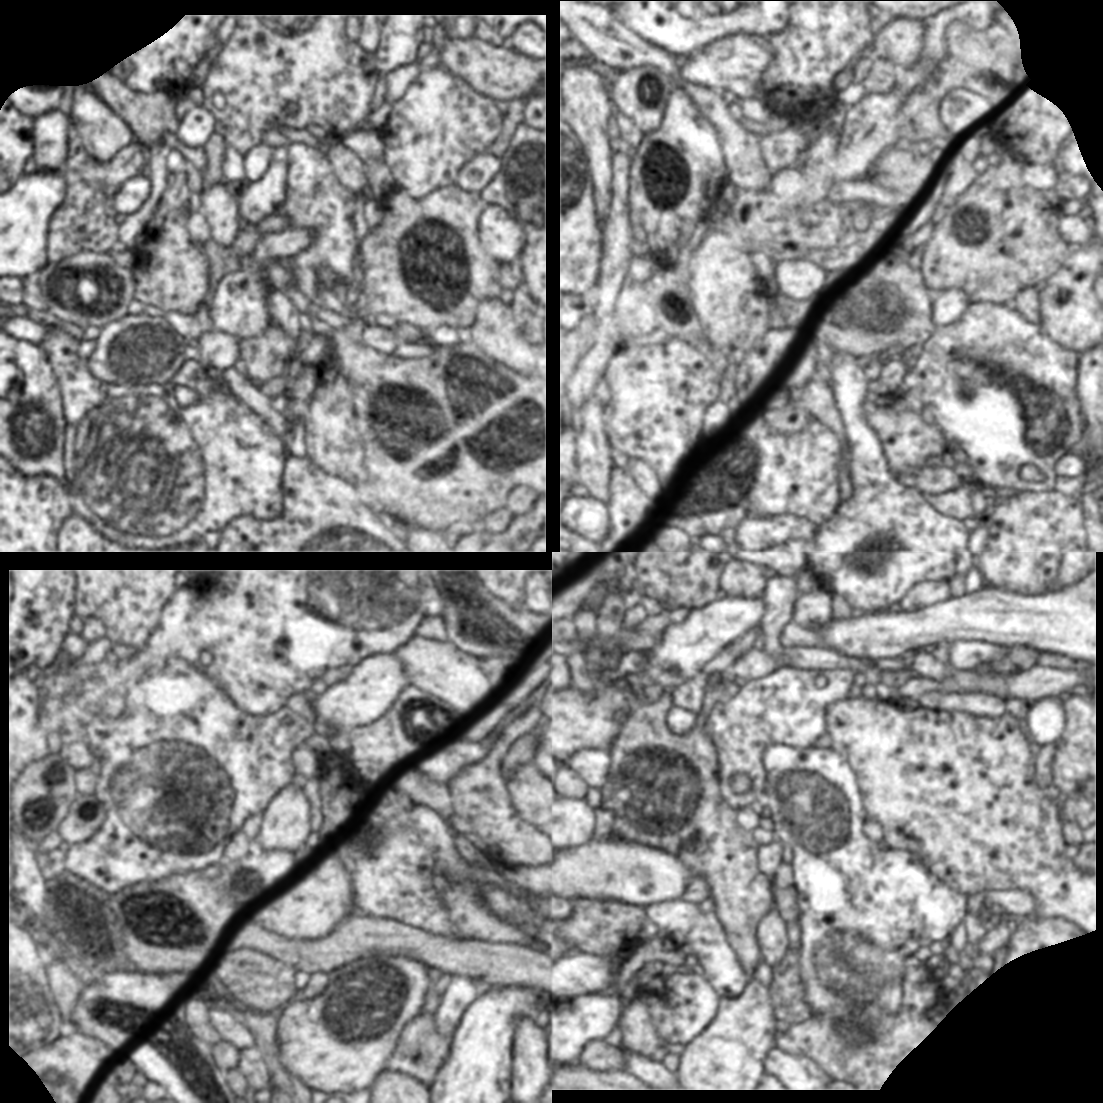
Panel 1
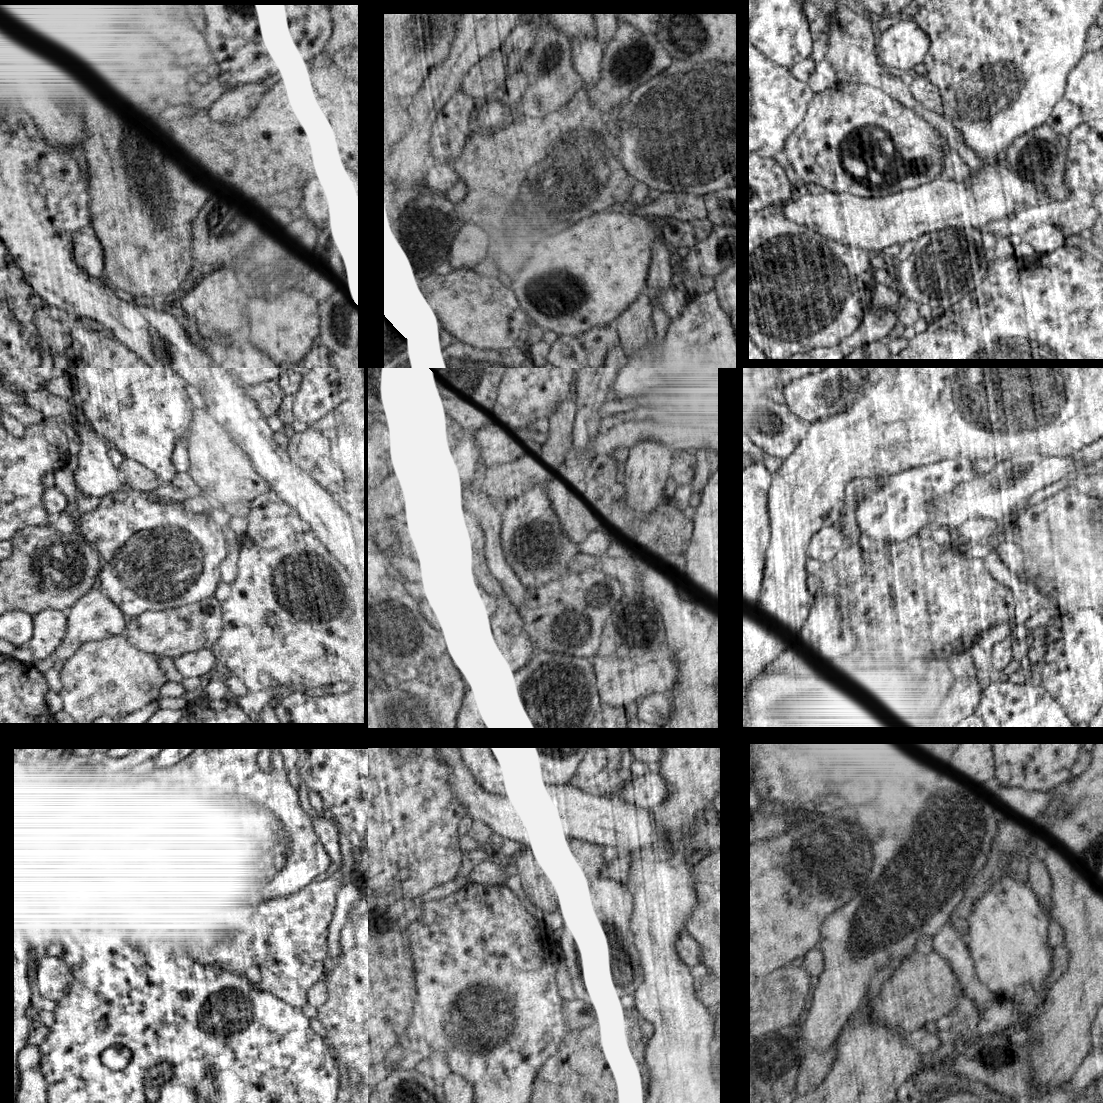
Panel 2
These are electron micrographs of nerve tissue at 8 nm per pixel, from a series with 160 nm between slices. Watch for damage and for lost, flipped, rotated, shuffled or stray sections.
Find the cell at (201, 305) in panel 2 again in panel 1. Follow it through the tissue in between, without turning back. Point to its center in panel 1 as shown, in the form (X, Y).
(586, 109)

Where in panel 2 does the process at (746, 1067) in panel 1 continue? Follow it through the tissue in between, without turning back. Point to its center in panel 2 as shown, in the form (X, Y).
(1081, 646)

